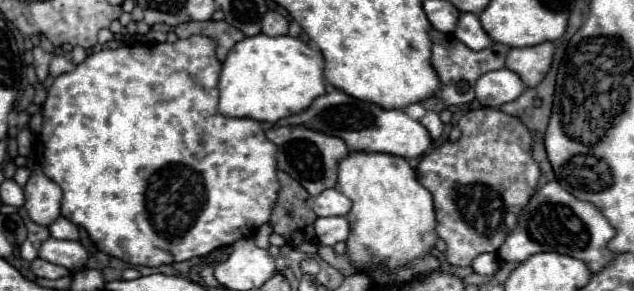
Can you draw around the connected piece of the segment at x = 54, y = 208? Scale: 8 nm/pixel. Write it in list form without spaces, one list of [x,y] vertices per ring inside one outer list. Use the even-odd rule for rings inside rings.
[[[30,164],[31,176],[25,184],[25,210],[29,218],[41,226],[49,226],[61,212],[61,188],[49,180],[41,167]]]

